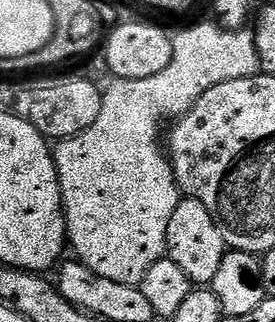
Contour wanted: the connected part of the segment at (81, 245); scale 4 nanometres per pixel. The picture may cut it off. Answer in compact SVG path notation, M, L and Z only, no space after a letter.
M210 21L175 32L172 60L162 73L137 79L113 78L112 84L103 88L104 100L98 121L74 137L59 140L54 147L64 219L68 222L68 243L71 250L72 247L76 250L75 258L79 262L98 273L98 277L131 287L140 286L146 269L150 269L154 261L165 258L168 250L166 229L170 229L170 217L174 217L174 209L178 209L182 198L172 172L171 158L162 146L160 126L185 115L206 89L214 89L214 85L222 85L222 81L250 77L259 71L255 34L248 29L228 31L216 21Z

